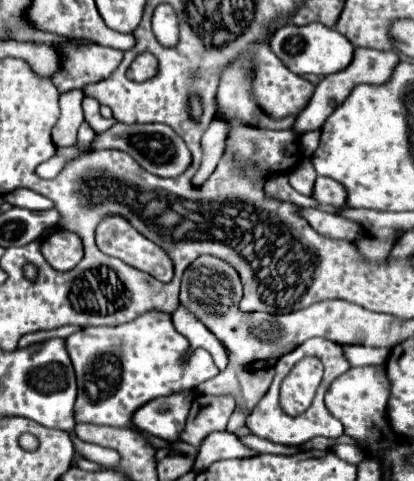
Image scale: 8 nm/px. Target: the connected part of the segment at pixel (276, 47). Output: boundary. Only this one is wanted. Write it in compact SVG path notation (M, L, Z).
M312 22L308 26L296 26L296 24L286 24L282 26L270 40L272 52L280 58L280 62L294 74L316 74L316 76L328 76L334 74L352 62L352 52L354 46L350 44L344 34L340 34L334 28L328 28L320 22Z

